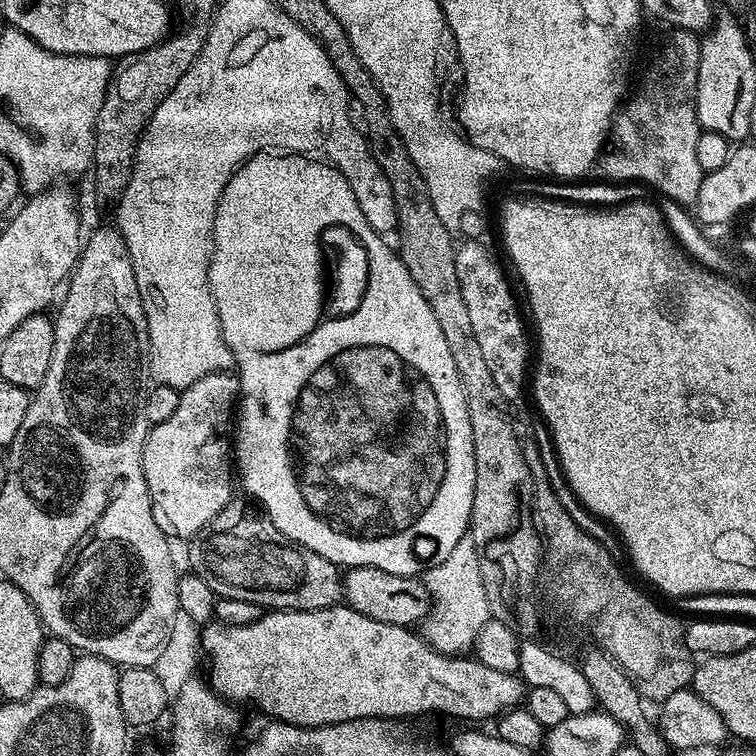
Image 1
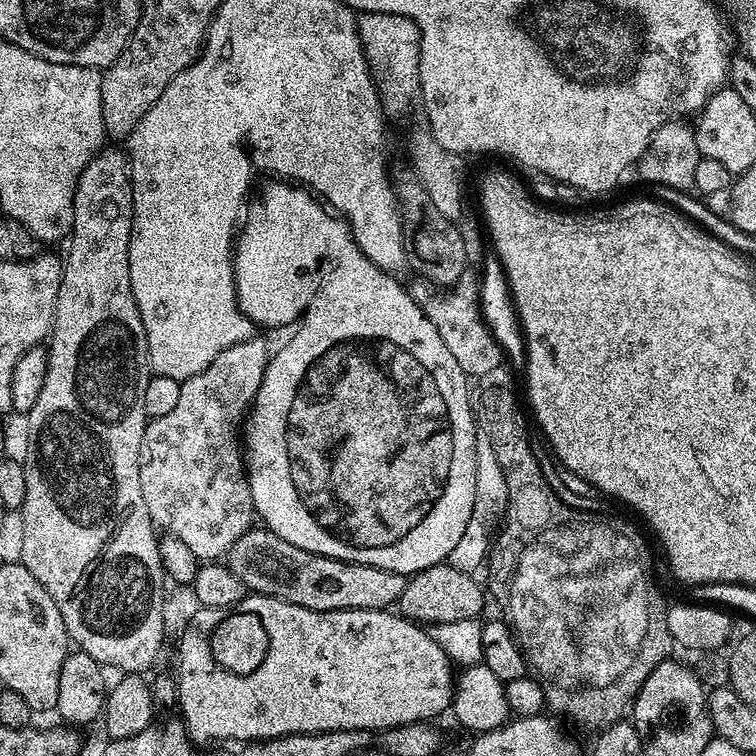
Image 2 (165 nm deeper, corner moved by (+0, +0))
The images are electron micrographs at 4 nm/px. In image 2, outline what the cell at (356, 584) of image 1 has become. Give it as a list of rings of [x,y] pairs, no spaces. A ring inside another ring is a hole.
[[[450,563],[435,564],[407,577],[408,585],[398,601],[399,615],[421,626],[442,622],[462,622],[477,619],[484,608],[486,592],[471,572],[463,572]]]

